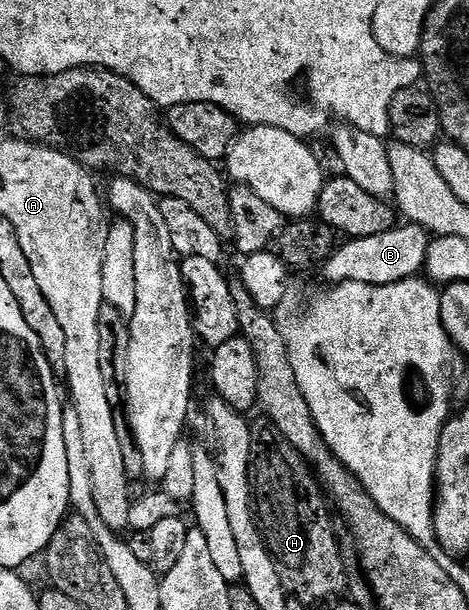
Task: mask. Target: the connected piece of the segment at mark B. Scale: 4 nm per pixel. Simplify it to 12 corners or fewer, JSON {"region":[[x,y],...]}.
{"region":[[405,222],[343,242],[323,262],[330,285],[386,286],[425,268],[431,240]]}

